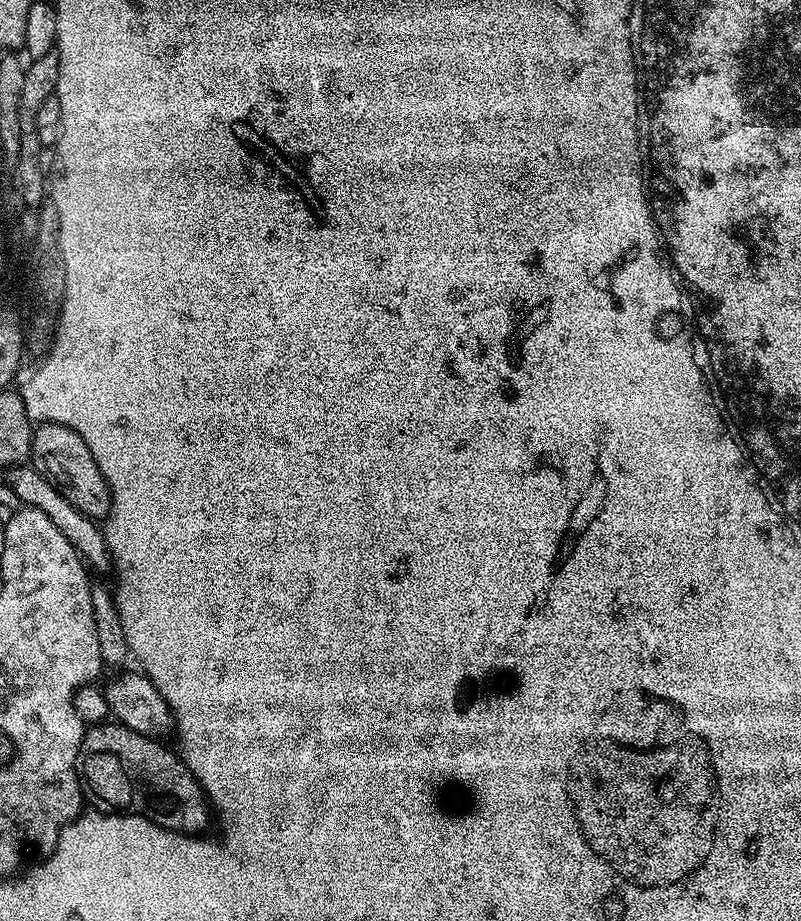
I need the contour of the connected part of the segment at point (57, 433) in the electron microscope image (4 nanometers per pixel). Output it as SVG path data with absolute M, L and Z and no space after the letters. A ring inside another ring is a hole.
M44 422L30 436L30 464L37 472L61 489L68 501L79 512L93 518L107 517L112 509L112 498L108 494L108 484L102 478L102 470L98 470L98 462L90 454L90 450L82 438L74 430L61 424Z

